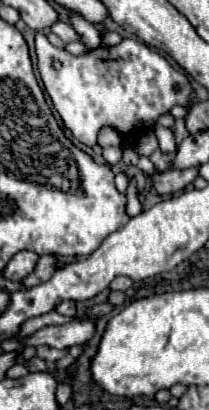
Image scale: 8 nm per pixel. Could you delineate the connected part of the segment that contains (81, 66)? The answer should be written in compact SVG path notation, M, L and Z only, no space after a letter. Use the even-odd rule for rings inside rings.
M43 33L35 35L35 45L39 75L53 107L73 137L89 147L97 143L97 135L103 127L113 127L123 143L135 149L137 131L149 131L155 121L167 115L175 105L191 103L193 89L189 77L183 71L177 71L159 51L147 47L143 41L125 37L115 47L101 45L79 57L51 45ZM53 61L61 61L59 71L51 67ZM175 85L179 85L181 91L175 91Z

